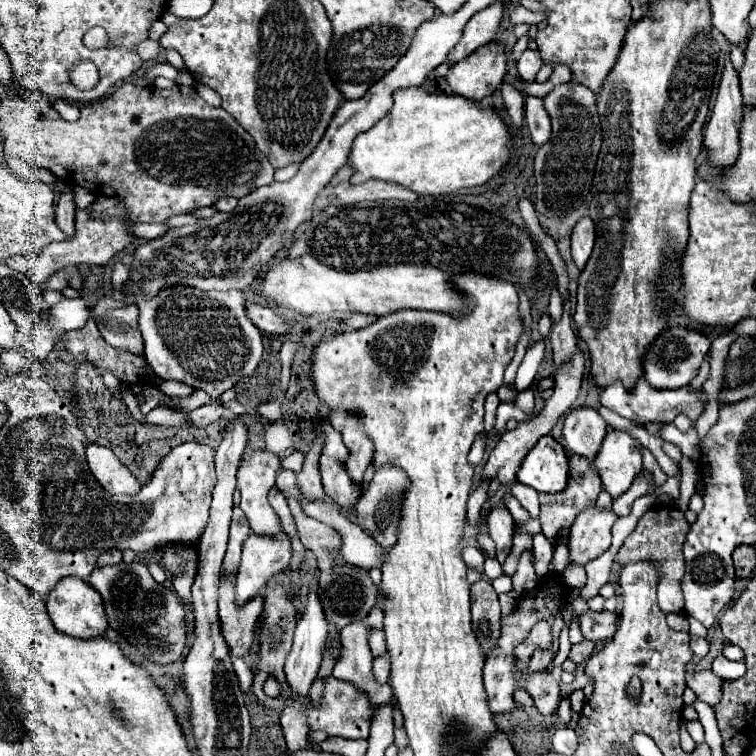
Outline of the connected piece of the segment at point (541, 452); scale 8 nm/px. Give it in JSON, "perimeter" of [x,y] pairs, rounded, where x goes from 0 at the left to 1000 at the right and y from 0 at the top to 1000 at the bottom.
{"perimeter":[[[728,575],[717,578],[693,604],[683,636],[717,652],[746,649],[751,639],[751,604],[746,591]]]}

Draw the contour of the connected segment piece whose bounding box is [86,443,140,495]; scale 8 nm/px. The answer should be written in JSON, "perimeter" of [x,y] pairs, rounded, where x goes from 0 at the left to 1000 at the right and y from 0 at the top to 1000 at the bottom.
{"perimeter":[[[119,586],[114,591],[114,604],[116,604],[116,618],[130,634],[130,639],[143,649],[143,652],[183,652],[185,639],[183,634],[159,612],[159,607],[148,599],[148,594]]]}

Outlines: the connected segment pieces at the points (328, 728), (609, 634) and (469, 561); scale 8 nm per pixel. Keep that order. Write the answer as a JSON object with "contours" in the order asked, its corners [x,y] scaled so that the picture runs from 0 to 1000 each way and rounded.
{"contours":[[[[442,896],[431,898],[431,911],[423,938],[415,938],[413,927],[407,927],[407,956],[413,967],[429,964],[434,972],[447,972],[458,978],[487,978],[489,954],[492,954],[492,938],[484,919],[479,919],[466,903],[447,901]]],[[[772,808],[765,813],[767,835],[772,845],[780,845],[786,851],[802,851],[812,843],[812,835],[817,832],[817,813],[807,808]]],[[[614,724],[614,742],[619,750],[630,750],[630,753],[638,753],[638,745],[640,745],[640,731],[627,726],[627,724]]]]}

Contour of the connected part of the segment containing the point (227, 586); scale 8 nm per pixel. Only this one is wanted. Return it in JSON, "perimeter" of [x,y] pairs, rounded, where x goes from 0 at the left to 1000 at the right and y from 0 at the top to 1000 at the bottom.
{"perimeter":[[[304,761],[304,766],[291,769],[288,816],[291,816],[294,843],[304,858],[304,866],[325,869],[336,848],[336,829],[347,811],[349,792],[341,790],[325,798],[325,803],[315,803],[310,798],[310,766],[312,761]]]}

